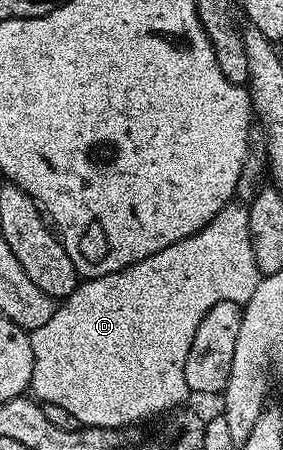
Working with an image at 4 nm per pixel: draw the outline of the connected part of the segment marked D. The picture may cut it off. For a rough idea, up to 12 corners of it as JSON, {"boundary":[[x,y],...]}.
{"boundary":[[245,203],[83,279],[30,333],[29,391],[129,429],[192,396],[216,302],[260,273]]}

